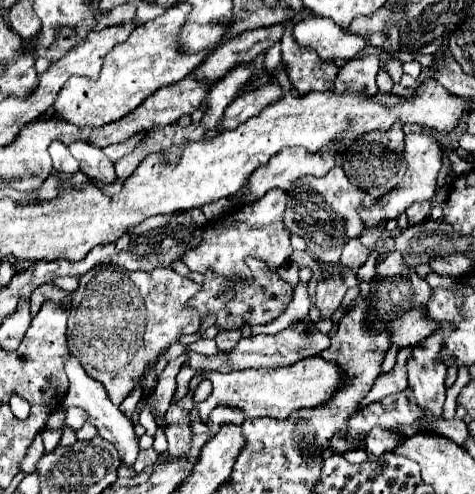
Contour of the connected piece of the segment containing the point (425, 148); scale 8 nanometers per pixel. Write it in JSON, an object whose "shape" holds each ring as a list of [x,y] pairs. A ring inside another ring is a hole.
{"shape":[[[421,132],[421,134],[407,134],[405,136],[405,160],[407,160],[407,172],[403,182],[393,188],[387,196],[383,196],[383,200],[387,200],[387,206],[381,208],[381,204],[377,202],[377,206],[373,210],[361,210],[361,218],[367,224],[367,228],[375,228],[379,226],[381,220],[391,220],[397,218],[401,212],[407,210],[409,204],[413,202],[425,202],[431,200],[435,196],[435,184],[437,184],[437,174],[441,170],[441,162],[443,162],[443,154],[445,148],[435,140],[435,136],[431,132]]]}

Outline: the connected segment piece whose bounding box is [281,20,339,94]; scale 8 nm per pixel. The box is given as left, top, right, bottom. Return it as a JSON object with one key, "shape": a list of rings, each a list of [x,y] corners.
{"shape":[[[287,20],[285,34],[281,36],[281,54],[283,62],[287,64],[287,76],[291,78],[293,88],[299,94],[329,90],[339,68],[333,62],[323,62],[313,50],[301,50],[301,46],[297,46],[297,40],[293,38],[293,26],[295,20]]]}

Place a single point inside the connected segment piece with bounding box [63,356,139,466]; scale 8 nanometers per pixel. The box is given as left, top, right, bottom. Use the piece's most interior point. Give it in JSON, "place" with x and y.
{"place":[83,391]}

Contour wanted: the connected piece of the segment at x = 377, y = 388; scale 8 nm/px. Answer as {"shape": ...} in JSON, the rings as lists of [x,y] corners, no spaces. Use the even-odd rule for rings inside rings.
{"shape":[[[407,348],[399,350],[395,368],[393,368],[391,372],[387,372],[387,374],[381,374],[381,376],[375,380],[375,384],[371,386],[371,390],[365,394],[365,400],[359,402],[357,410],[365,408],[367,404],[373,404],[373,402],[377,402],[377,400],[381,400],[381,398],[385,398],[385,396],[389,396],[389,394],[395,394],[395,392],[401,392],[401,390],[407,388],[407,368],[405,368],[405,364],[407,364],[407,354],[409,354]]]}

